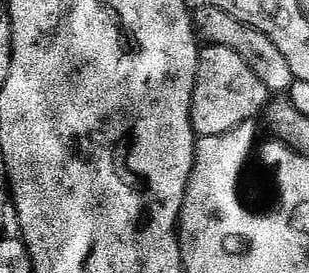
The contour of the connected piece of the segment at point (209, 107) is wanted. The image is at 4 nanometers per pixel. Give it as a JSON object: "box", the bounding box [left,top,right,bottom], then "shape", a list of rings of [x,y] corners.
{"box":[191,46,268,137],"shape":[[[205,46],[200,49],[197,61],[197,81],[191,102],[191,122],[193,131],[198,137],[227,134],[233,132],[240,124],[256,121],[258,119],[256,116],[266,111],[268,100],[268,88],[263,86],[255,70],[251,70],[251,66],[247,66],[247,62],[239,58],[239,54],[235,54],[235,50],[216,46]]]}

